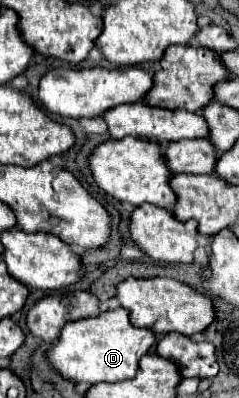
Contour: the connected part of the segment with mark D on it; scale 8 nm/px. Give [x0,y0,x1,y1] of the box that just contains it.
[48,308,156,382]

